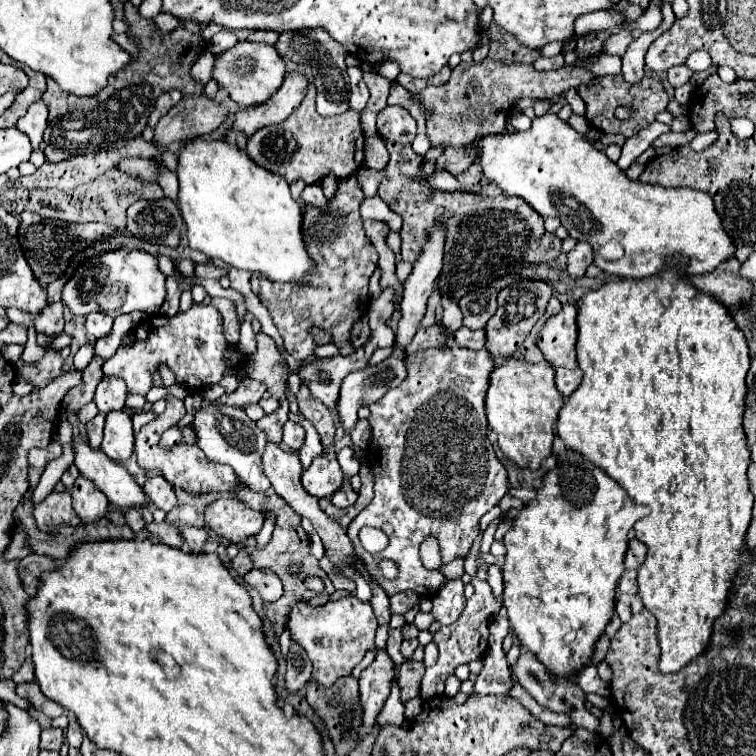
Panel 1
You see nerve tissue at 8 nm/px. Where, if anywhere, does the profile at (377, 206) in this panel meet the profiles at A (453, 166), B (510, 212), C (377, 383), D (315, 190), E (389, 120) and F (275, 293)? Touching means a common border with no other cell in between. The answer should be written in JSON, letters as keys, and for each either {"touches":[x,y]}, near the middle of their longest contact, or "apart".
{"A":"apart","B":{"touches":[392,210]},"C":"apart","D":"apart","E":"apart","F":{"touches":[359,209]}}

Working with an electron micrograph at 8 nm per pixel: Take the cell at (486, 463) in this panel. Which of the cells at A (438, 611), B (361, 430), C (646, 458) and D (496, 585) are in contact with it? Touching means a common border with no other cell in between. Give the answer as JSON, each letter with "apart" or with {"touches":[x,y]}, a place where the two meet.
{"A":{"touches":[439,589]},"B":{"touches":[370,436]},"C":"apart","D":"apart"}

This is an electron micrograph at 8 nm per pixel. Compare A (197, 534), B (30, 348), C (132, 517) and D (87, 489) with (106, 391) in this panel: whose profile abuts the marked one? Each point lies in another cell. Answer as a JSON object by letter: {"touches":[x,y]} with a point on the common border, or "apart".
{"A":"apart","B":"apart","C":"apart","D":"apart"}

